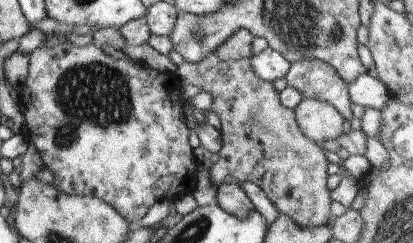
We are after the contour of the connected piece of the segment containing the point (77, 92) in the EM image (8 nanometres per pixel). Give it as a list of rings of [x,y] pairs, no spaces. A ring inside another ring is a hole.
[[[66,42],[58,44],[53,48],[39,46],[29,55],[27,75],[22,84],[16,87],[20,109],[22,108],[25,125],[23,132],[26,140],[32,142],[36,150],[40,152],[43,166],[53,174],[52,184],[58,191],[66,195],[97,196],[100,200],[109,204],[116,212],[124,216],[132,227],[140,223],[140,219],[152,204],[161,199],[172,199],[181,195],[190,194],[195,185],[195,174],[197,173],[197,162],[193,156],[192,149],[188,144],[189,124],[186,122],[188,112],[182,100],[182,92],[177,84],[176,75],[168,72],[156,72],[144,64],[138,64],[130,58],[113,58],[105,54],[96,44],[89,43],[85,46],[76,46],[74,43]]]

